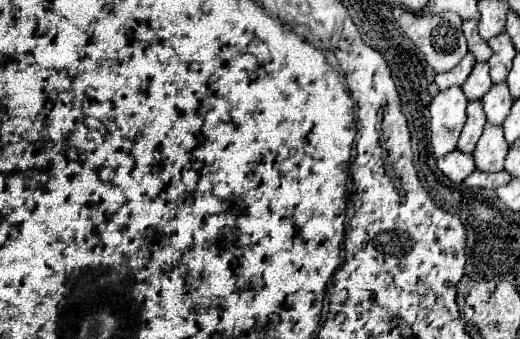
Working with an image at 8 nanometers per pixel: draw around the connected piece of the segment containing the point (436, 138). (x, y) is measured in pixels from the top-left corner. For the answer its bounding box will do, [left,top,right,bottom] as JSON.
[429,86,467,158]

